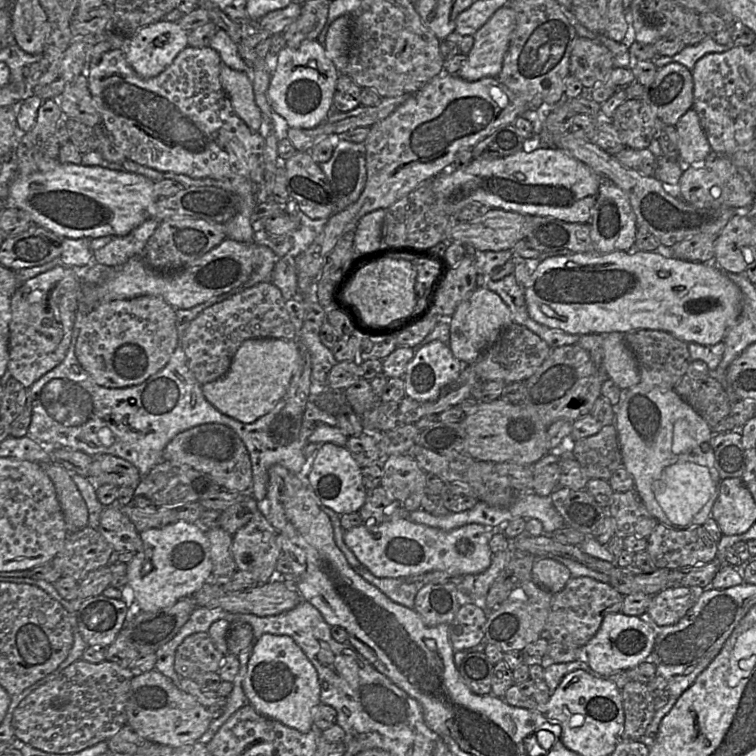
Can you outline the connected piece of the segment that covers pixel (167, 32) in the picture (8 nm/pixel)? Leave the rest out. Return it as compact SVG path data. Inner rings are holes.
M163 19L146 25L127 41L126 60L140 77L155 77L188 47L188 33L177 22Z

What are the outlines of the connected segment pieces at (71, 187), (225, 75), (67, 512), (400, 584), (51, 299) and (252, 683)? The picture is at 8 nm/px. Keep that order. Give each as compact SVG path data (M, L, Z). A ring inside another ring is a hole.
M55 160L55 164L45 164L43 169L39 169L37 172L34 172L29 175L17 175L14 177L10 188L8 198L6 200L6 207L15 207L25 211L33 220L36 226L45 228L46 230L51 231L52 233L69 239L79 239L79 238L99 238L103 236L125 236L129 234L133 229L141 225L145 220L151 217L151 207L157 200L157 196L154 189L154 181L151 179L136 173L130 173L125 170L113 171L101 166L84 166L82 164L63 164L58 160Z
M222 62L220 82L236 114L252 131L258 132L263 117L255 103L253 84L247 74L233 70Z
M41 463L40 466L52 481L60 503L68 533L74 533L88 523L88 510L72 475L57 463Z
M316 496L316 502L321 509L329 516L333 531L334 539L339 549L345 555L350 566L367 582L377 587L393 602L403 605L407 608L414 608L415 597L423 584L407 582L404 578L379 578L373 575L349 549L344 540L344 530L341 527L338 513L324 506Z
M62 263L19 285L11 300L9 323L9 361L11 377L29 388L44 374L58 366L71 343L80 298L81 279L77 269Z
M266 633L257 640L248 661L243 691L248 703L263 716L302 733L314 727L314 710L321 704L318 674L290 636Z

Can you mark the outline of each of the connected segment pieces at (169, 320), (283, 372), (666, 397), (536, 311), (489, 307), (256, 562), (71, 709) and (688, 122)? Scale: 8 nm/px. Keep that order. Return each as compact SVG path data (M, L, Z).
M156 296L101 303L85 317L75 345L76 357L96 384L105 388L138 385L161 370L177 346L175 309Z
M256 338L244 341L235 353L228 372L201 385L205 399L222 414L242 423L252 423L267 414L284 398L299 366L297 340Z
M637 384L627 390L621 390L621 399L614 407L622 464L632 475L634 489L646 509L659 523L673 528L703 526L711 517L721 481L711 446L712 428L674 389Z
M626 251L575 253L553 256L541 261L531 274L524 290L527 310L536 322L570 334L628 333L637 329L668 332L686 343L715 345L725 338L728 329L740 316L743 295L740 288L717 264L667 258L658 252L630 255Z
M475 288L457 306L448 322L453 355L464 364L472 364L497 340L501 332L513 323L513 319L509 307L497 293L488 288Z
M259 511L232 536L231 552L237 569L250 572L258 584L269 582L282 552L276 529Z
M83 659L74 661L56 678L38 687L18 704L12 718L14 737L36 749L55 754L77 753L107 741L127 724L127 701L133 677L131 668L106 659L100 663Z
M690 108L681 116L675 126L681 162L687 165L697 165L713 153L694 108Z

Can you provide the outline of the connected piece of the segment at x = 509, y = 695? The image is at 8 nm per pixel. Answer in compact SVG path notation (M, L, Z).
M528 679L523 683L513 684L504 694L503 700L511 706L538 711L545 715L550 696L543 679Z

